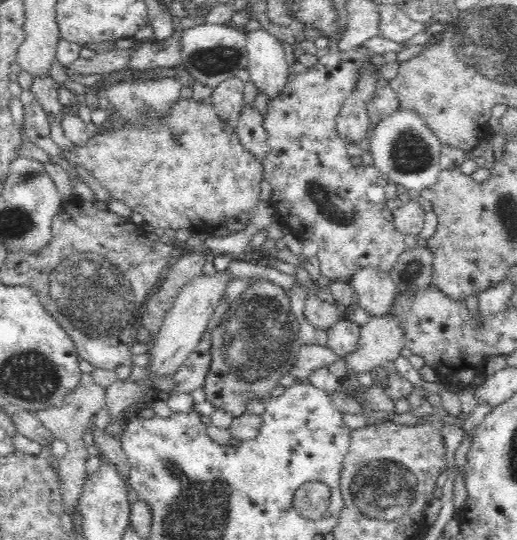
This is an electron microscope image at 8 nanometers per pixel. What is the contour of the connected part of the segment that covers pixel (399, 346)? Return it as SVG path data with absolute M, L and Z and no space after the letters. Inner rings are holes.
M391 314L369 318L360 326L360 340L355 351L343 357L348 370L345 380L354 379L359 373L375 370L375 367L393 362L406 352L403 327Z

